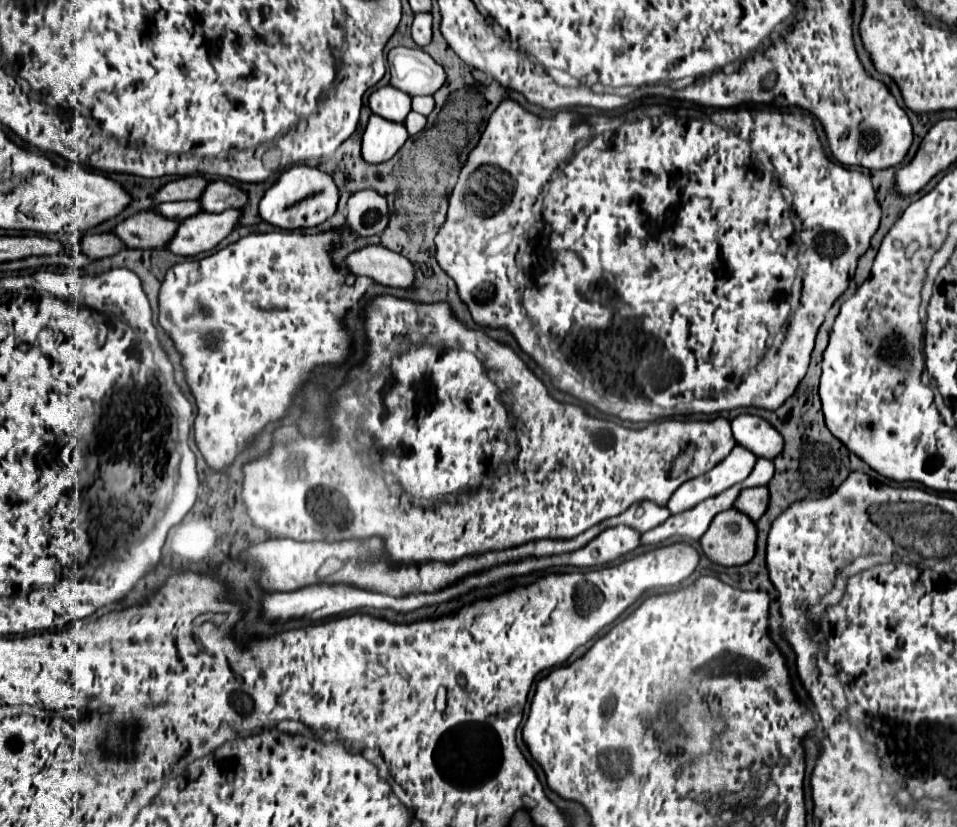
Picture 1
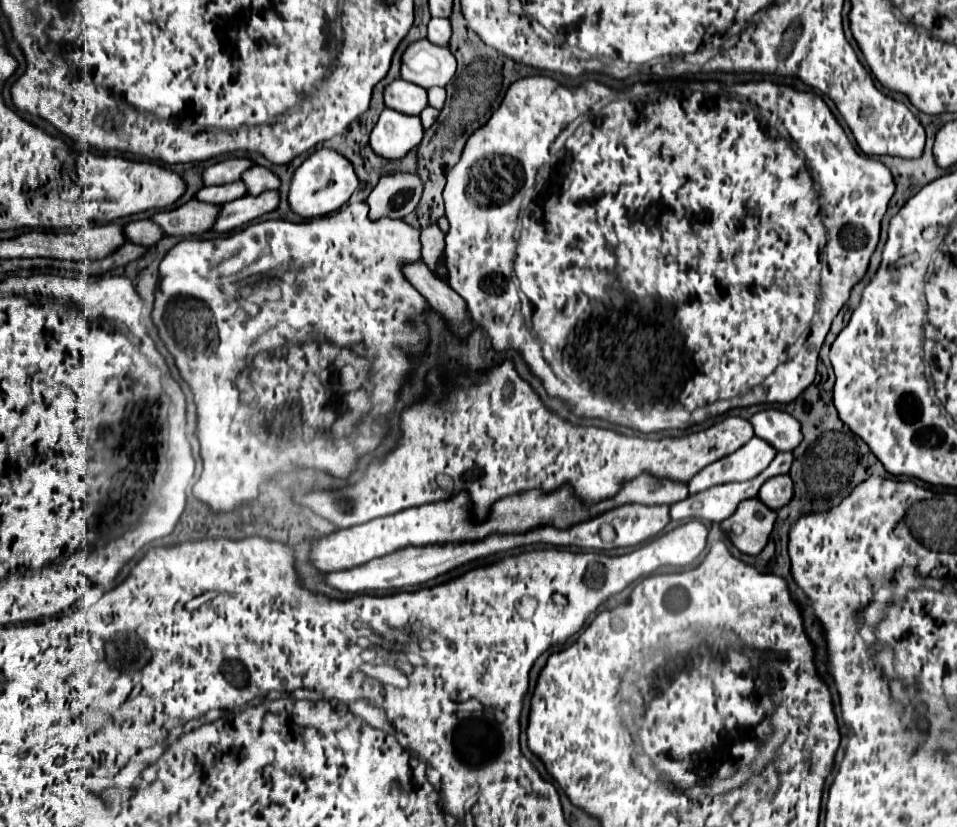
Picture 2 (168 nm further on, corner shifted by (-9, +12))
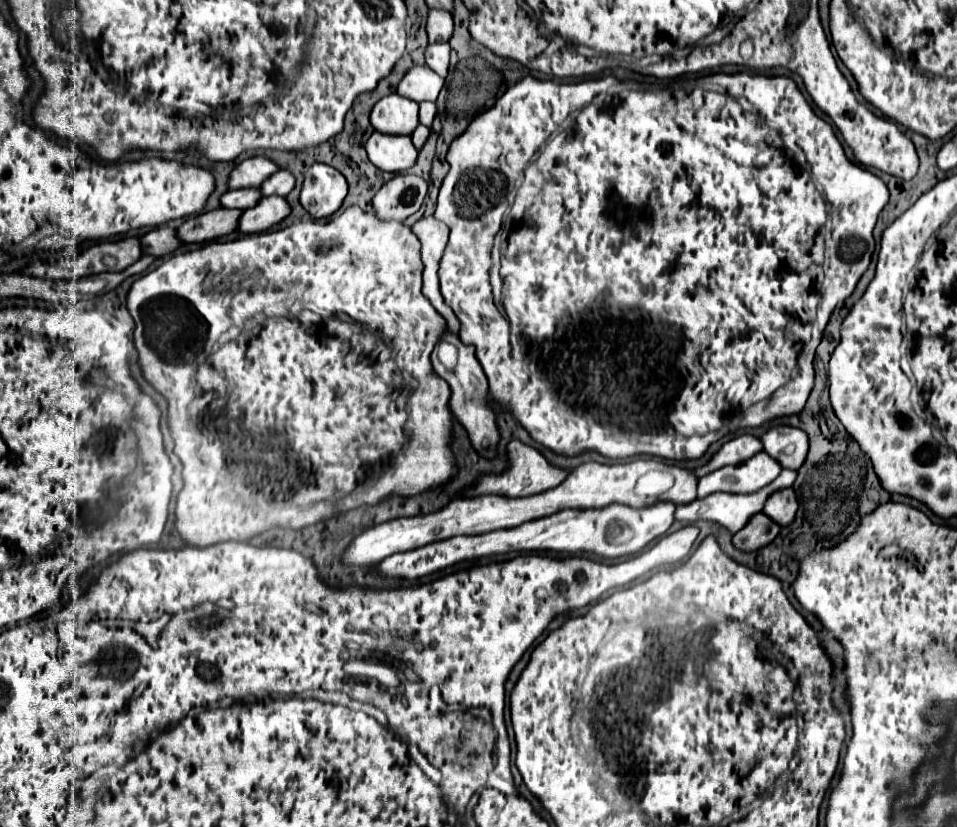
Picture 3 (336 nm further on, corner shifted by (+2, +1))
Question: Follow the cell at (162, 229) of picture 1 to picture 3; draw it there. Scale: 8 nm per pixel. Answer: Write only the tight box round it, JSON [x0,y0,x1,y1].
[177,209,237,243]

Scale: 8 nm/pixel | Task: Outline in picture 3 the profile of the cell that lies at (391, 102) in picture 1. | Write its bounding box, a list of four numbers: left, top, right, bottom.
[371,93,419,135]

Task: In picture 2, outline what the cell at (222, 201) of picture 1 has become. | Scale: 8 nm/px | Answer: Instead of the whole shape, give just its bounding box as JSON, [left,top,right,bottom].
[242,166,280,196]

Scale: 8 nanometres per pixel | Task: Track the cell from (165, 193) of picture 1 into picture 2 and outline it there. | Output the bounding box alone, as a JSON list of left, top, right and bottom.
[204,158,256,186]

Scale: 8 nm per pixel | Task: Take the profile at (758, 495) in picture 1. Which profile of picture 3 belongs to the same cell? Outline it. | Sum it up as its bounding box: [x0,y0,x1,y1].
[763,489,797,525]

